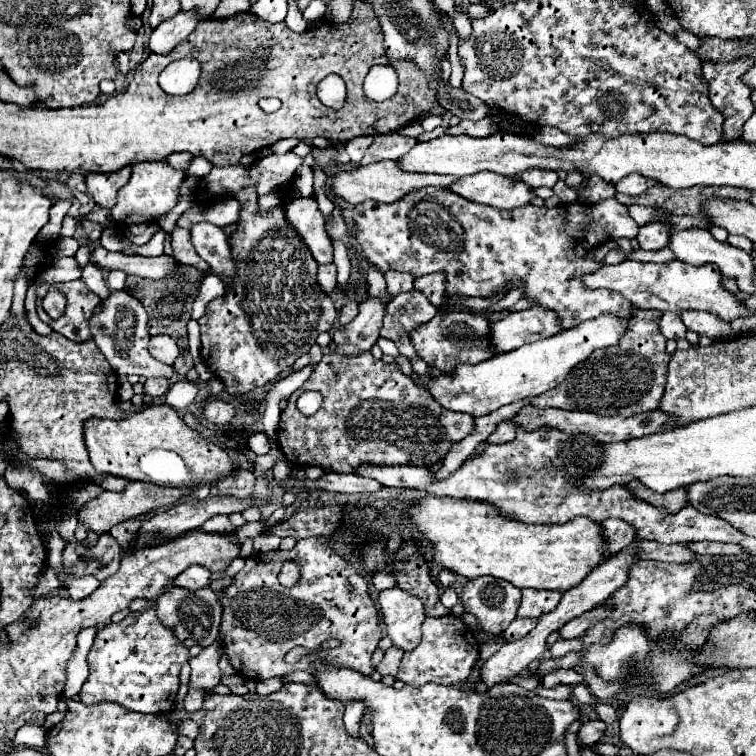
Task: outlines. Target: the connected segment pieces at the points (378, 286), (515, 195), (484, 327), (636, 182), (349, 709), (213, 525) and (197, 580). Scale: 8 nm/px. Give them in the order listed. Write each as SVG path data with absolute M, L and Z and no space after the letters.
M369 267L367 271L367 281L369 281L369 295L371 297L381 297L381 295L387 295L387 289L385 289L385 279L381 275L381 269L375 269L375 267Z
M491 171L461 177L449 189L469 201L491 205L497 209L515 209L527 205L535 197L535 191L525 181L513 181L511 177Z
M439 311L429 323L419 325L411 333L411 341L415 345L417 355L431 367L439 369L441 373L453 373L455 367L461 363L475 365L479 361L485 361L497 355L491 345L491 323L485 317L477 317L463 311L455 311L451 315L445 315Z
M629 175L629 177L621 179L621 183L617 183L615 189L619 193L625 193L625 195L641 195L655 185L657 185L655 179L649 179L649 177L643 177L643 175Z
M363 701L359 703L347 703L345 705L345 729L349 729L351 735L359 735L359 721L363 715Z
M213 515L211 519L207 519L207 521L203 523L203 529L209 531L209 533L213 533L213 531L229 533L229 531L233 531L233 525L231 525L231 521L227 519L227 515Z
M191 565L189 569L185 569L185 571L173 581L173 585L195 591L195 589L201 589L201 587L209 585L209 577L211 577L211 571L207 571L207 567L203 567L203 565Z

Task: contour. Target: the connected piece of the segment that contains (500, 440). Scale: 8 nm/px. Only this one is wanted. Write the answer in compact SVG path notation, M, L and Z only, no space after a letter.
M506 420L497 425L495 431L489 436L490 444L503 444L516 437L516 426L511 420Z

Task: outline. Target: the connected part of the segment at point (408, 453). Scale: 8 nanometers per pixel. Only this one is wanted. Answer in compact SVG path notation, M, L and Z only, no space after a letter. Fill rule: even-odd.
M363 351L363 353L359 353L359 355L329 353L329 355L325 355L325 357L321 359L321 363L319 363L319 365L315 367L315 371L311 373L311 377L303 383L303 387L297 389L297 391L287 399L287 407L283 409L281 419L279 419L277 447L279 447L279 451L285 455L285 459L287 459L289 463L293 463L293 465L315 465L315 467L321 467L325 473L329 473L329 471L333 471L333 473L355 473L361 465L389 465L389 467L393 467L393 465L417 465L417 467L429 467L429 469L431 469L431 467L437 467L437 463L441 463L441 461L445 459L445 455L451 451L451 447L453 447L455 443L459 443L461 439L465 439L465 437L471 435L473 431L475 431L475 419L473 419L473 415L455 413L455 411L449 411L449 409L441 407L441 405L437 403L437 399L433 399L433 395L431 395L425 387L421 387L419 383L415 383L411 377L403 375L403 373L399 371L397 363L387 365L387 363L383 363L383 361L377 361L377 359L371 355L371 351ZM309 389L311 389L311 391L319 391L319 393L323 395L323 399L325 399L325 409L323 409L323 411L317 411L313 417L301 415L301 413L297 411L297 407L295 407L297 397L299 397L303 391L309 391Z

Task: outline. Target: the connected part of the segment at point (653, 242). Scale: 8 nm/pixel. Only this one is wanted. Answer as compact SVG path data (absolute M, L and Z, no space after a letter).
M653 221L653 223L647 223L647 225L639 227L639 233L637 233L635 239L639 241L641 249L655 251L655 249L667 247L667 243L669 243L669 231L663 227L663 223Z

